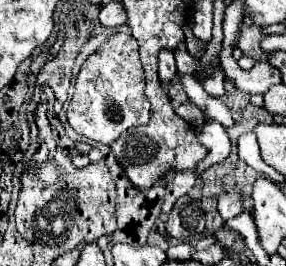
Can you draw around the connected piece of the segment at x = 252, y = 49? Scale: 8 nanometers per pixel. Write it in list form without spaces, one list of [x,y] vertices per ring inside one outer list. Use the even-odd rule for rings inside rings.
[[[241,25],[241,37],[239,37],[239,49],[245,57],[253,57],[255,61],[267,61],[267,53],[261,53],[259,43],[265,35],[261,33],[261,27],[245,27]]]

